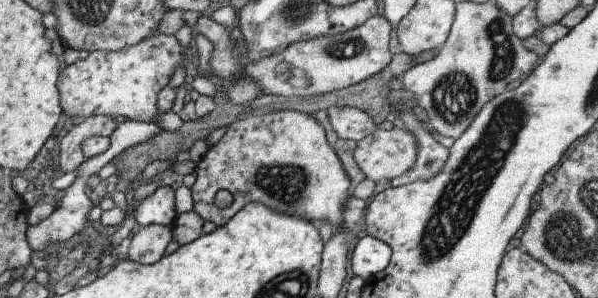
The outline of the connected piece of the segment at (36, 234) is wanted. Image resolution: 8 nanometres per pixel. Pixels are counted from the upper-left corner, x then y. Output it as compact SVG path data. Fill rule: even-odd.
M74 175L74 181L66 187L66 189L60 195L60 203L58 207L53 209L52 213L42 219L36 225L29 225L26 229L26 242L30 247L30 250L41 251L42 247L50 245L50 243L58 243L58 241L66 241L74 235L79 235L84 228L89 225L88 214L92 208L91 202L88 197L88 191L84 190L85 181L76 181L76 175Z

